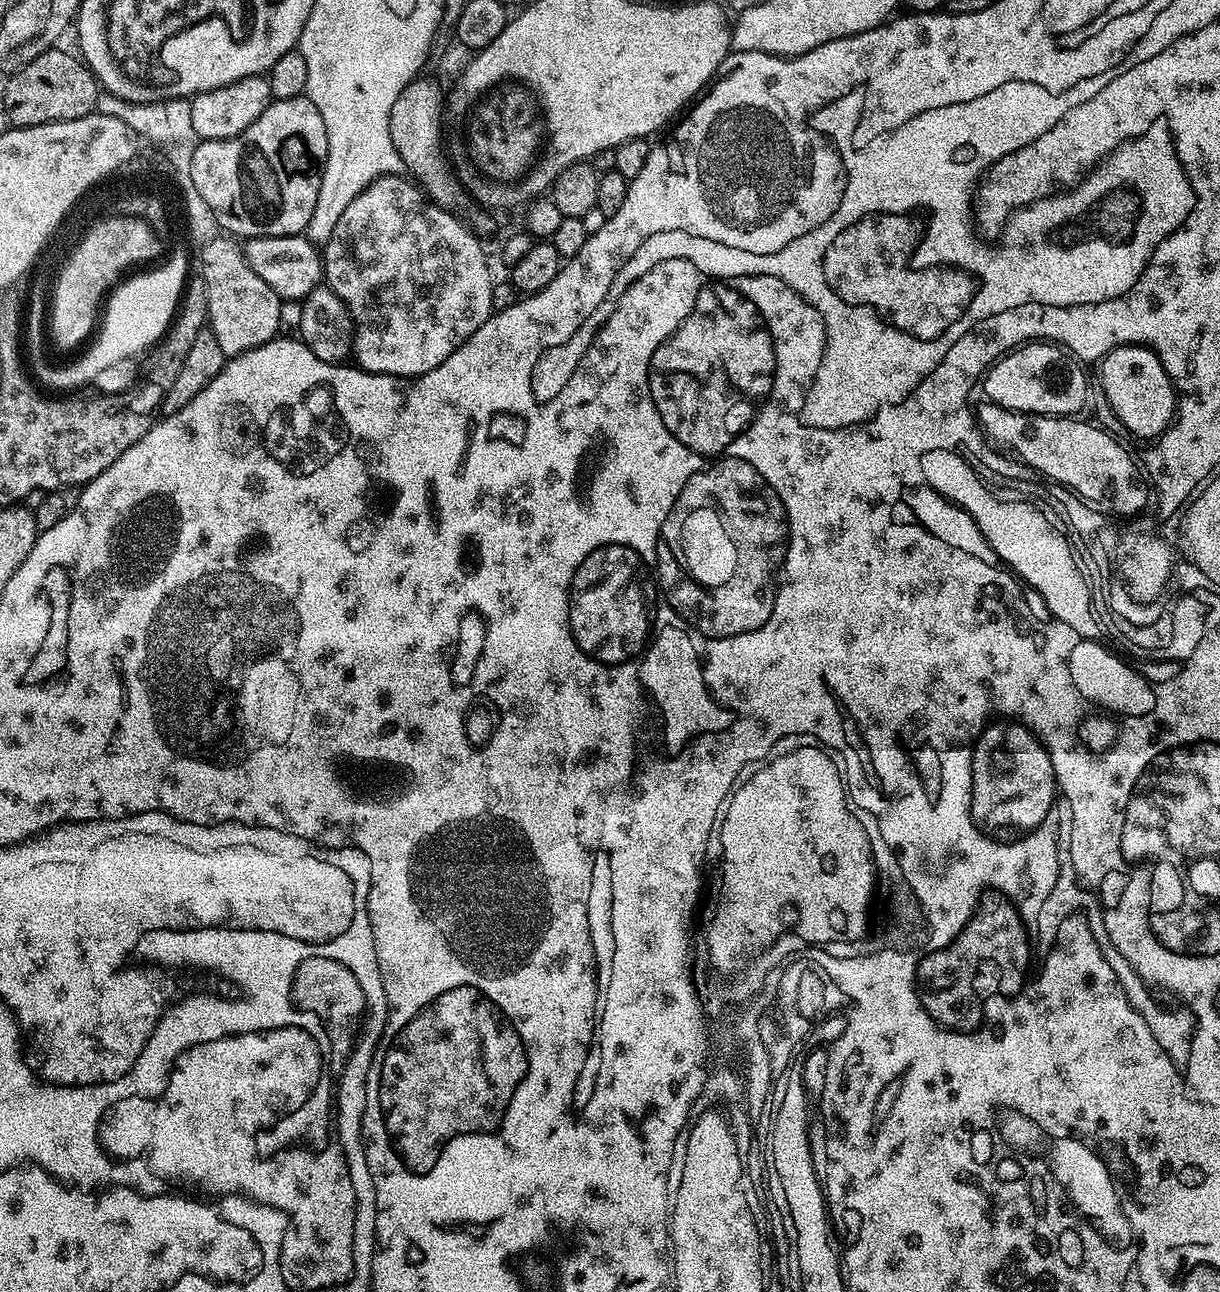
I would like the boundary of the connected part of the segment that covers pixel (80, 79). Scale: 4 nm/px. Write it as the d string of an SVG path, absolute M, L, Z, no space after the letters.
M53 46L47 52L38 54L38 58L34 58L30 63L17 68L5 79L8 81L4 84L2 103L6 106L6 114L11 127L29 128L39 124L52 124L55 120L73 120L96 111L96 100L102 95L102 89L83 59L73 56L68 52L63 52L60 46Z

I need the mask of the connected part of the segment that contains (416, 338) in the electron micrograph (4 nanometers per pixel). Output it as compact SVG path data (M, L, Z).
M400 174L379 176L358 194L358 198L354 198L354 202L350 202L350 206L346 206L342 218L338 218L338 222L334 226L334 234L330 234L330 238L323 245L322 276L327 287L332 288L334 294L338 294L338 298L342 298L342 302L352 316L354 329L352 350L355 363L365 372L411 378L434 370L434 366L442 366L442 362L446 362L446 358L450 358L450 354L454 354L454 350L458 350L458 346L462 346L462 342L466 342L470 338L470 334L474 334L474 330L478 330L478 326L482 326L482 322L486 322L492 317L494 277L492 277L491 270L488 269L488 256L484 253L483 246L480 245L481 237L467 223L463 224L459 220L461 218L459 215L440 208L411 179L403 180L404 178Z

